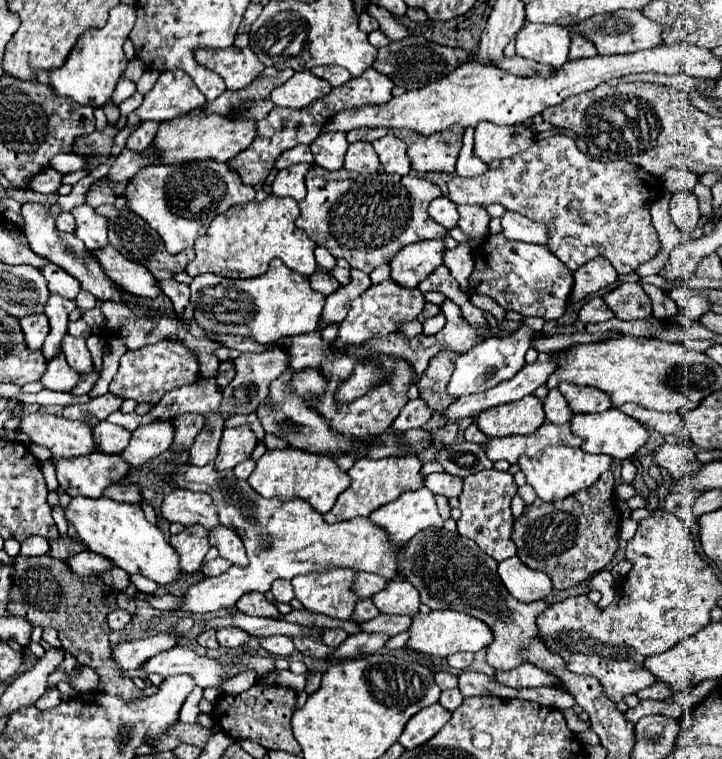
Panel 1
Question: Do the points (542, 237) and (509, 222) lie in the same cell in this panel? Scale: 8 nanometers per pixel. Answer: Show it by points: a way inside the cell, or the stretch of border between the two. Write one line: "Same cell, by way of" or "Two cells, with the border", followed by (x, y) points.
Same cell, by way of (510, 223)

